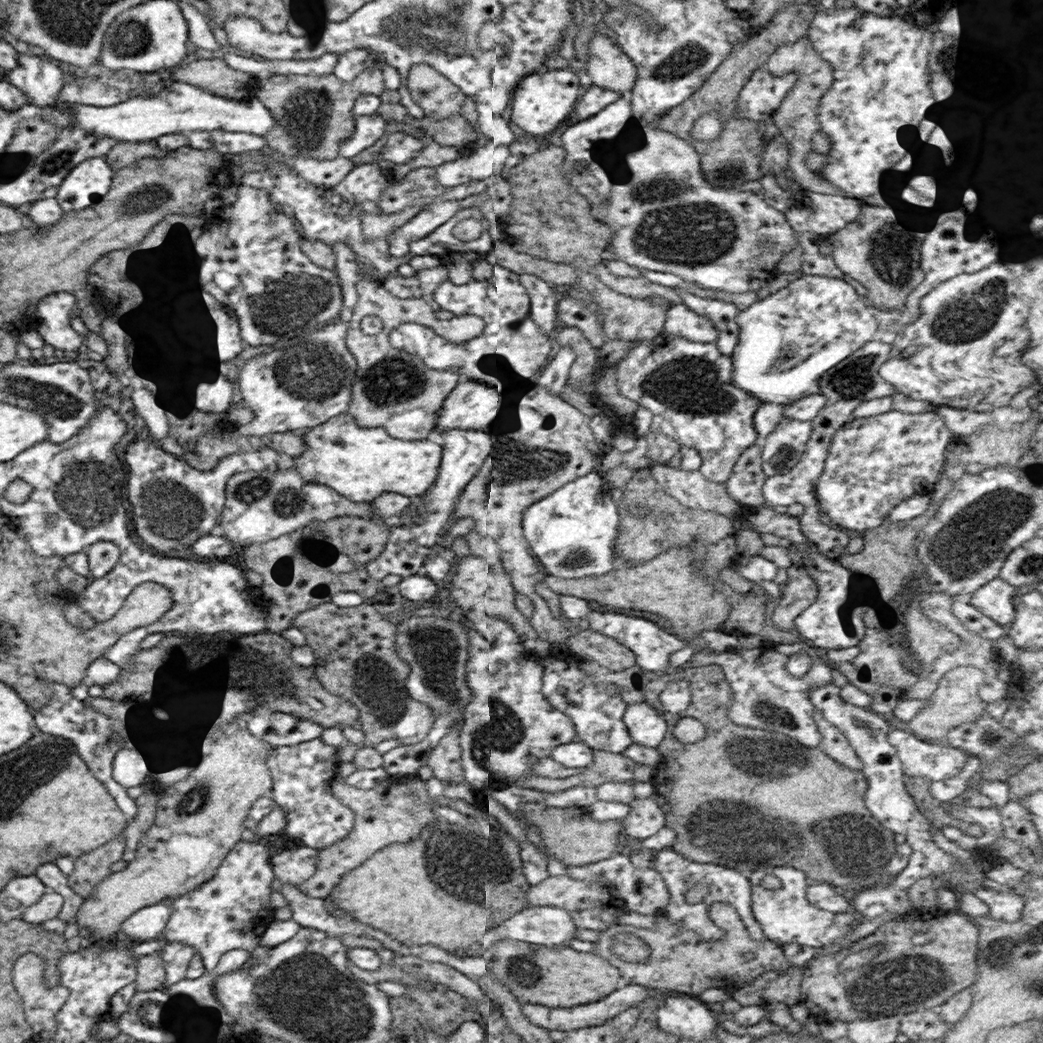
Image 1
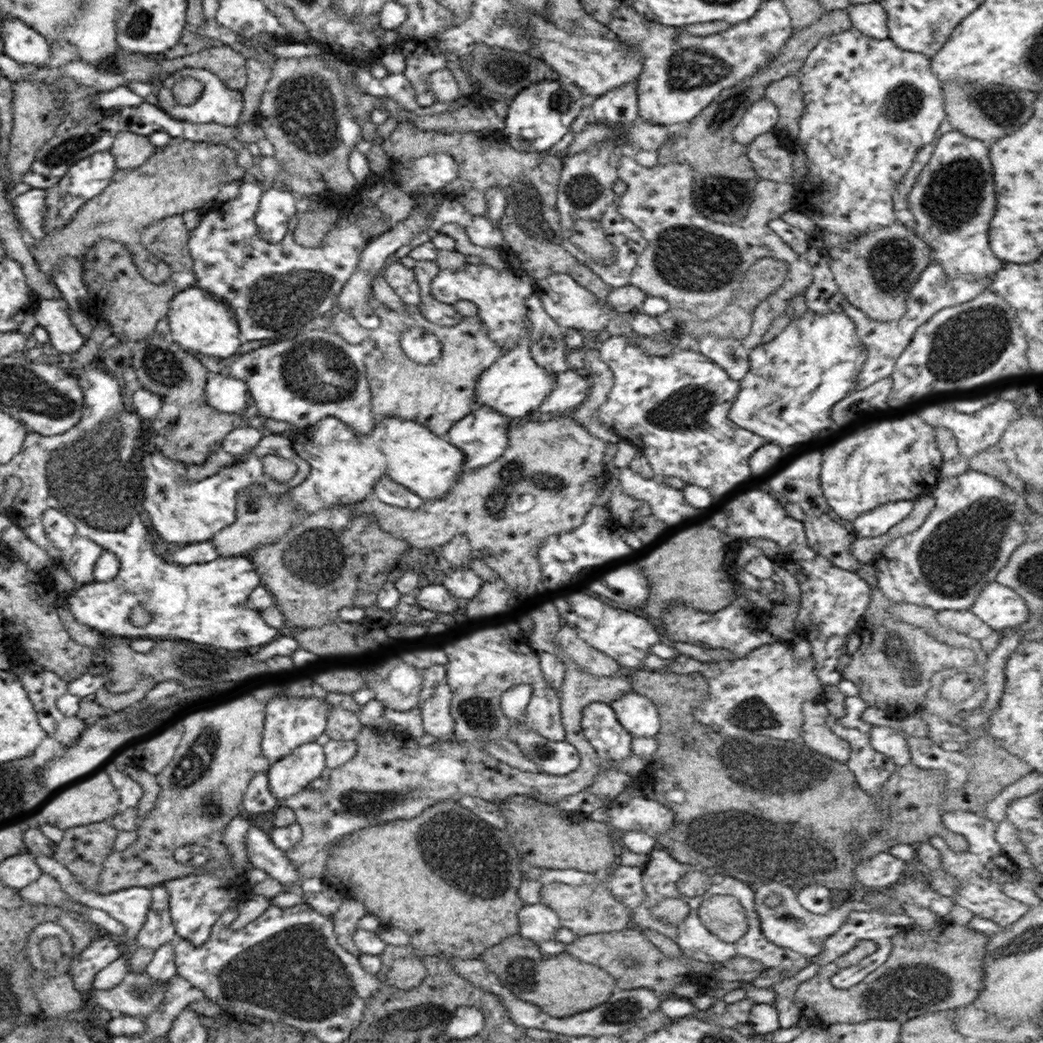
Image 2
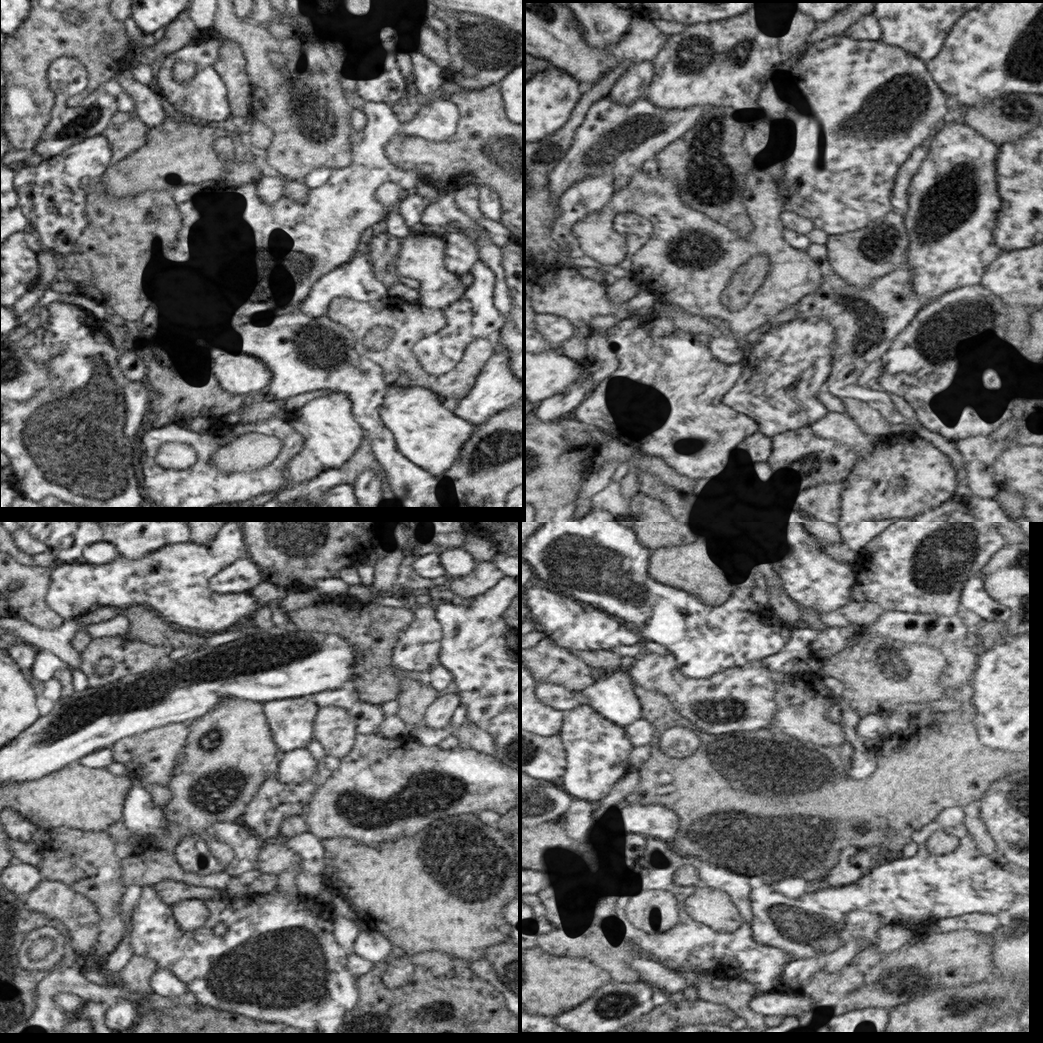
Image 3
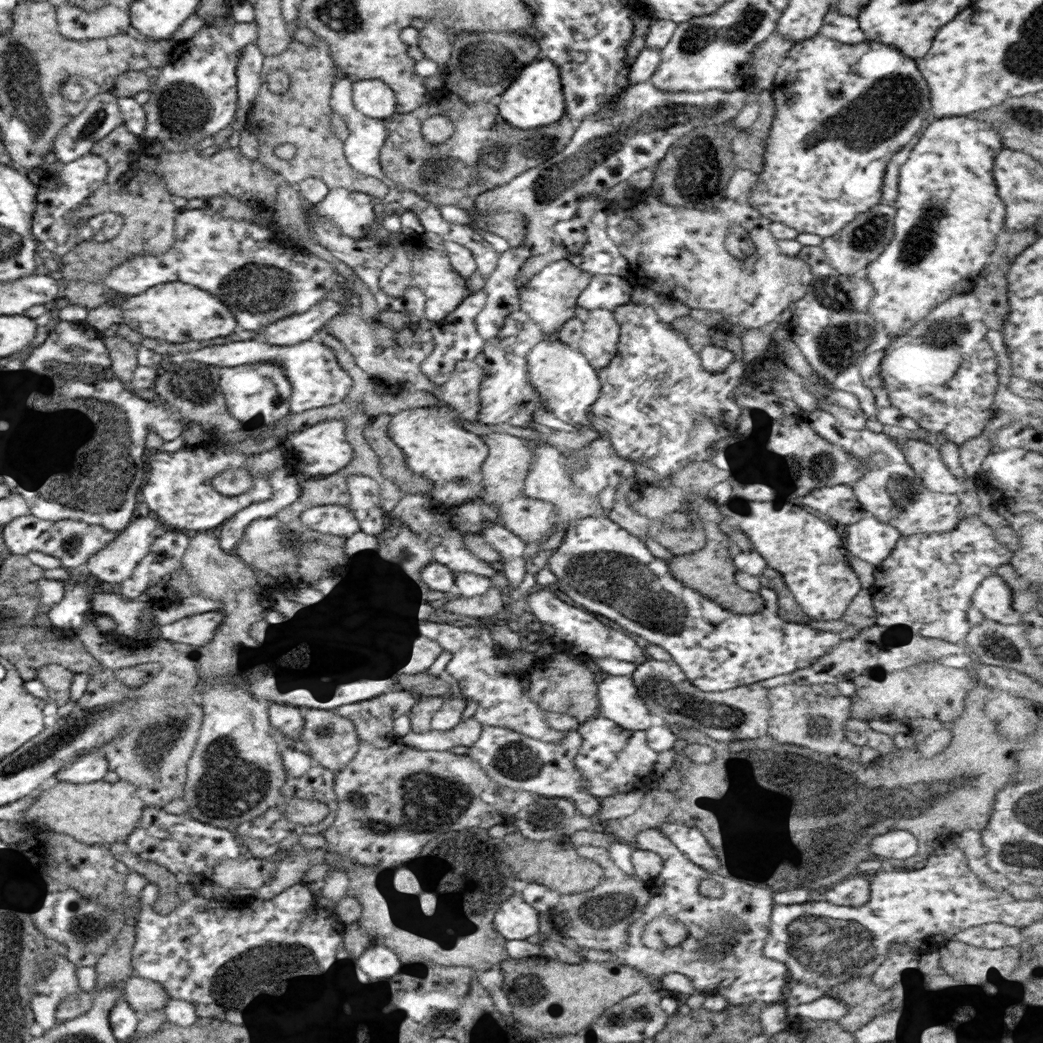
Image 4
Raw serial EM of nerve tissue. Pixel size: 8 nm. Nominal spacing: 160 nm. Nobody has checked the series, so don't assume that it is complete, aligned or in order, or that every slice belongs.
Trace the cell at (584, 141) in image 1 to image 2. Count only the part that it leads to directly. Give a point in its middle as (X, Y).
(584, 189)

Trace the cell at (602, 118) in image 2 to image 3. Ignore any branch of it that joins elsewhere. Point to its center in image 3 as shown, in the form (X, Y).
(629, 87)

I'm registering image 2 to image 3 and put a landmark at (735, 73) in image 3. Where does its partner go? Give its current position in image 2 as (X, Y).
(734, 78)

